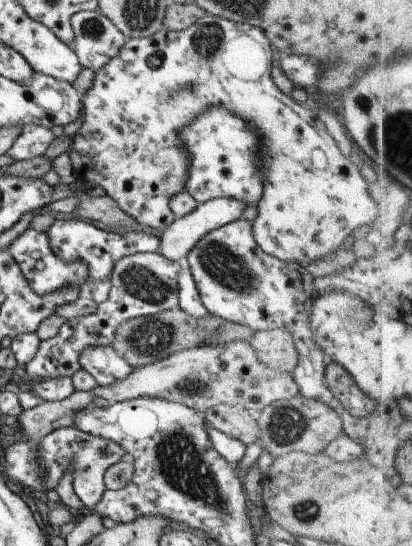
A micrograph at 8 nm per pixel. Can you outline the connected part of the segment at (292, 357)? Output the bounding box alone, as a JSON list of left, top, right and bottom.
[249,329,299,374]

